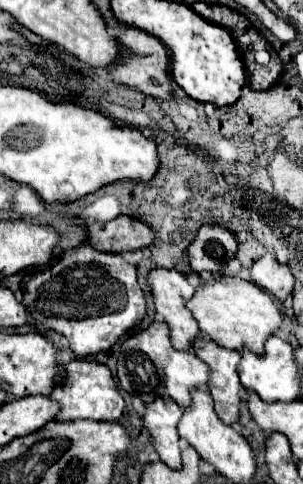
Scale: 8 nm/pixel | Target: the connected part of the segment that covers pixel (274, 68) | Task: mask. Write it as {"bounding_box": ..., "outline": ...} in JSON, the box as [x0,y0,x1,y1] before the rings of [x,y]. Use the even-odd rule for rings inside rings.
{"bounding_box":[243,50,281,90],"outline":[[[253,50],[251,54],[243,54],[243,58],[251,90],[267,90],[267,86],[273,86],[279,80],[281,62],[275,56],[271,56],[269,64],[257,64],[253,58]]]}

